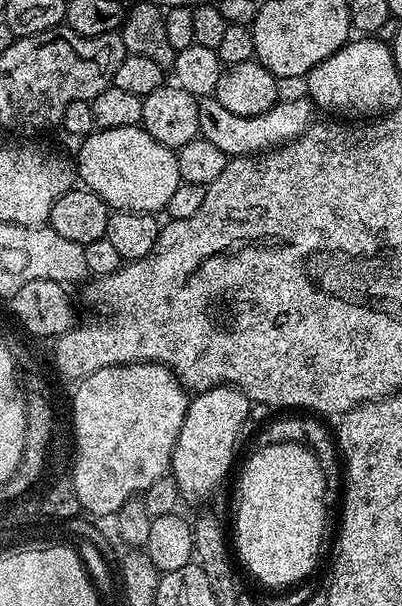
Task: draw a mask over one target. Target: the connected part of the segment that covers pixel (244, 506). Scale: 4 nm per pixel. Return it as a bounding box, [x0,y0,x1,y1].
[234,442,324,588]

